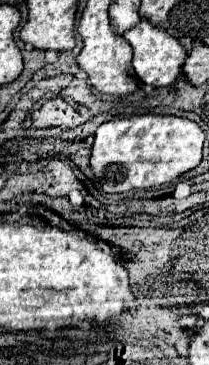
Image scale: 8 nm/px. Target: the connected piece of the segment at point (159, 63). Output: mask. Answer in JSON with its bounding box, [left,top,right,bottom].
[125,18,187,88]

